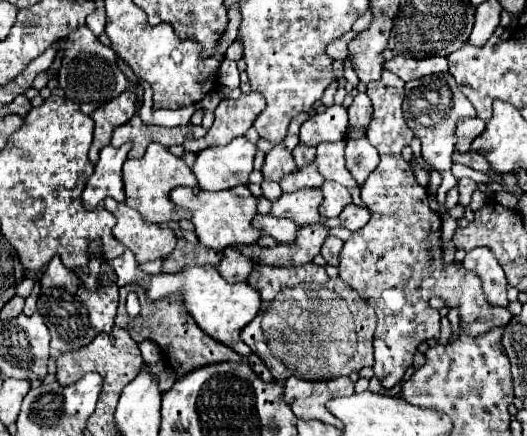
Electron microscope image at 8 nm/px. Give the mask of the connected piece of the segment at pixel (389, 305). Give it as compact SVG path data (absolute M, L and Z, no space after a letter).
M384 71L380 81L368 85L368 97L372 99L374 107L374 117L366 129L368 141L378 149L380 153L380 163L378 167L370 173L366 183L362 185L362 201L370 209L370 221L352 237L344 243L340 251L340 265L338 265L338 275L344 283L348 283L358 295L364 295L368 305L376 311L378 315L378 325L374 333L374 373L380 379L384 389L392 389L396 383L402 381L406 369L412 365L412 357L416 353L416 347L422 341L428 339L438 339L440 337L440 315L436 309L428 307L430 297L442 297L446 301L448 309L458 309L460 311L460 329L464 333L470 333L472 337L488 333L494 327L504 327L510 321L510 313L498 311L486 303L486 297L482 295L482 285L480 279L466 271L460 263L444 265L442 263L442 241L440 241L440 217L436 211L430 209L428 205L428 193L424 187L420 187L414 179L414 171L410 163L402 159L402 149L410 145L414 139L412 129L406 125L404 115L402 115L402 101L404 101L404 81L390 73Z

